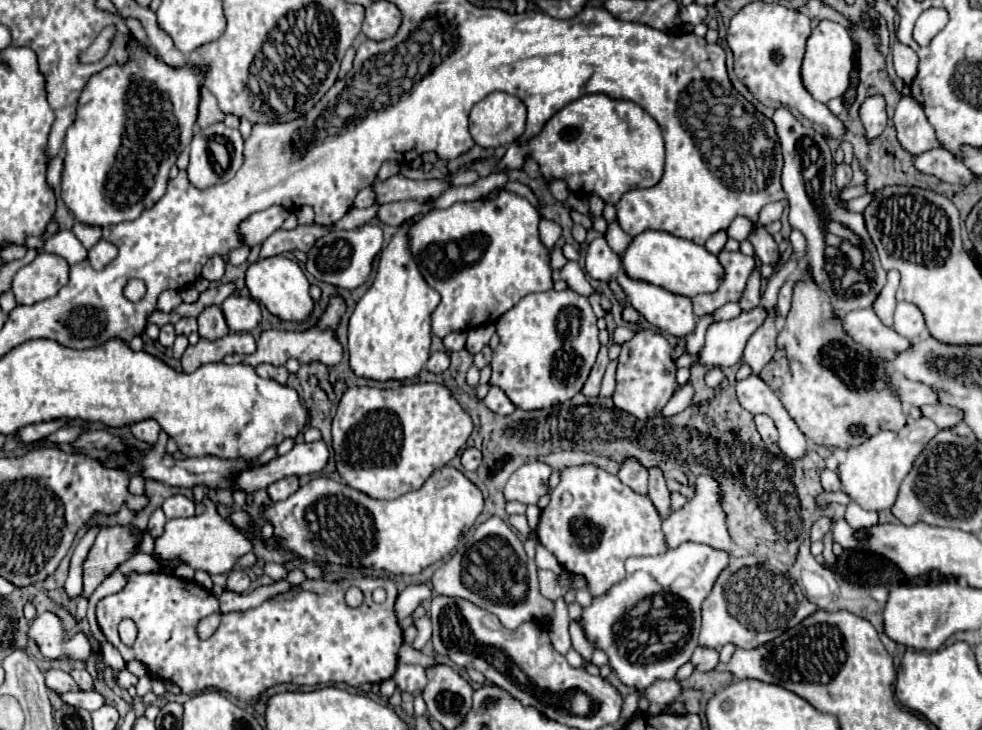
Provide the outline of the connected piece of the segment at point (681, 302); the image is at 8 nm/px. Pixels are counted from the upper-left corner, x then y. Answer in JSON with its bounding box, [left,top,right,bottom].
[616,272,696,338]

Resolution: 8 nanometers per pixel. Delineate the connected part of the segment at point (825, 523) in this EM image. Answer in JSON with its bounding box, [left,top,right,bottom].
[810,516,832,540]

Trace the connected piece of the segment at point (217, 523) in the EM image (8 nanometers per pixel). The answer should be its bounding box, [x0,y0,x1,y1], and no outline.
[156,498,254,574]

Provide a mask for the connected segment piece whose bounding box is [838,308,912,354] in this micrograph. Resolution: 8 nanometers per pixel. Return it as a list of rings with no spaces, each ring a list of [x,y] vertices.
[[[872,308],[866,310],[854,310],[838,316],[842,322],[844,332],[858,344],[862,344],[870,352],[882,352],[882,354],[896,354],[906,350],[912,342],[906,338],[900,338],[892,328],[884,326],[876,314],[872,314]]]

